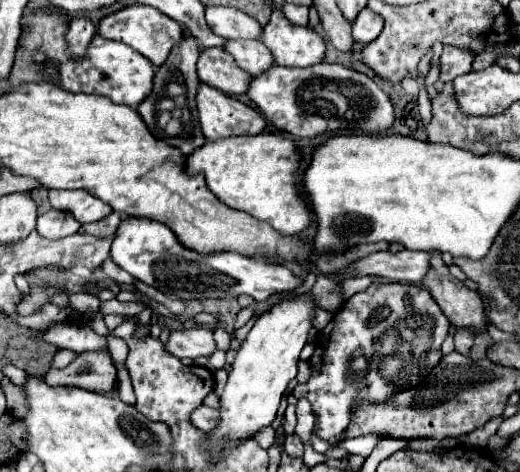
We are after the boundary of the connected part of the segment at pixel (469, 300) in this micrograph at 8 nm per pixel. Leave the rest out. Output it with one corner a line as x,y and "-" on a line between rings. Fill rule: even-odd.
429,251
431,255
431,271
427,271
427,279
421,283
435,303
443,309
447,319
455,327
469,327
485,329
485,315
483,315
483,303
477,295
477,291
471,291
465,287
463,281
455,279
447,265
441,259
441,251

